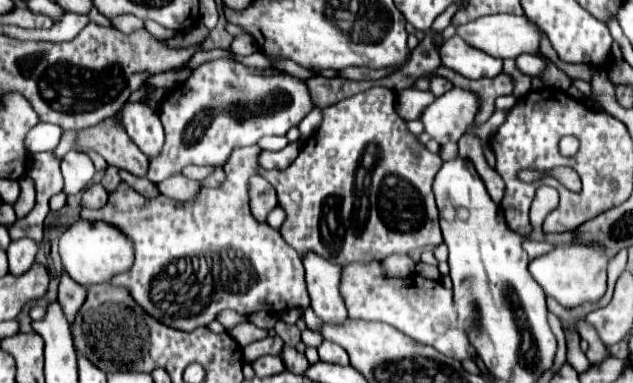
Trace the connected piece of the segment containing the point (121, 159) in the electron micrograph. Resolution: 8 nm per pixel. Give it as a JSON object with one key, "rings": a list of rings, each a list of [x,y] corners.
{"rings":[[[113,117],[105,123],[99,123],[97,127],[81,129],[75,149],[83,153],[87,149],[95,149],[109,165],[125,169],[137,177],[145,177],[149,169],[149,159],[141,155],[139,147],[131,143],[125,129],[115,123]]]}

